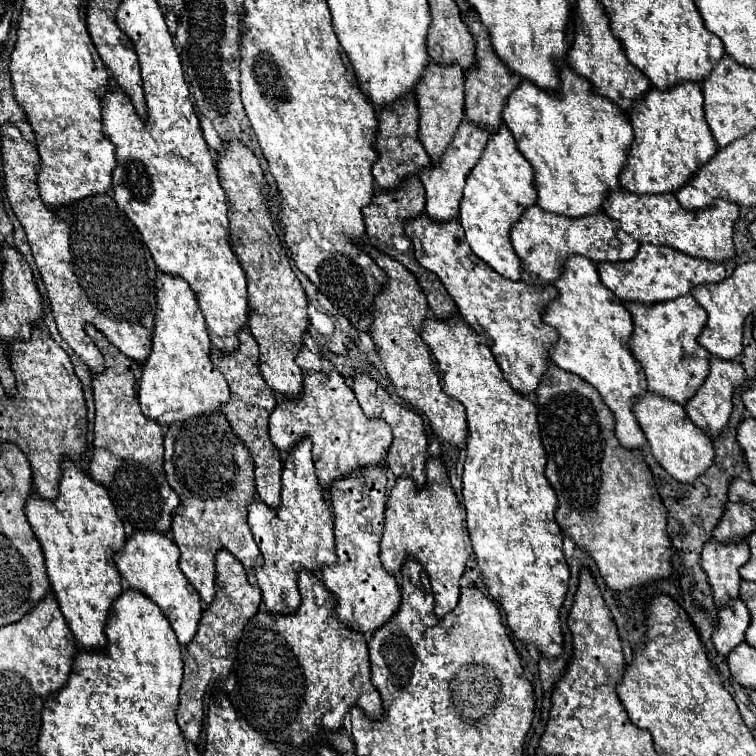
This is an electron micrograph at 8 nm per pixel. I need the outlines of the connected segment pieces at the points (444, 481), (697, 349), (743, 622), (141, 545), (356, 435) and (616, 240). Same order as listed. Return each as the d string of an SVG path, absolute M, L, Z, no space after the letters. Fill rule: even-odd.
M428 458L426 484L418 488L410 478L396 478L384 512L384 534L380 542L380 560L390 574L398 574L406 556L416 558L430 576L436 600L436 616L452 612L460 596L460 578L468 562L466 522L462 506L454 494L448 470L440 458Z
M692 294L660 304L628 302L626 310L634 320L630 352L646 374L648 390L684 406L708 376L710 354L696 342L706 324L706 310L692 298Z
M732 598L728 600L726 606L718 608L718 626L712 634L716 650L728 656L732 648L744 642L744 632L748 624L750 624L750 612L740 598Z
M134 530L130 536L126 536L126 544L120 552L116 552L114 562L124 582L130 588L140 590L142 594L146 594L150 600L154 600L160 606L160 610L164 612L164 616L168 618L170 626L174 628L178 636L178 642L184 646L188 644L188 640L192 640L196 626L200 622L202 600L200 600L200 594L194 590L194 586L188 582L188 578L178 568L178 558L180 558L178 546L172 538L168 538L168 534Z
M302 346L296 356L296 364L304 374L304 394L298 398L278 398L268 424L270 440L286 452L298 444L298 440L308 436L314 444L312 454L318 480L324 494L328 494L332 482L340 476L356 470L358 466L384 462L388 444L392 442L392 432L382 418L368 418L362 412L352 388L344 382L334 364L322 354L314 354Z
M538 204L522 212L520 220L510 228L510 238L516 254L524 264L522 278L536 284L552 284L562 272L562 262L572 254L586 256L592 262L624 262L632 260L640 246L630 234L620 228L620 222L608 218L604 212L592 212L590 216L572 220L544 212Z

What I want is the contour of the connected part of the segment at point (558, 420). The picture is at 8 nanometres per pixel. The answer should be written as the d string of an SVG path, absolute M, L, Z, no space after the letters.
M548 360L548 370L536 388L536 406L540 436L548 456L546 478L558 494L556 522L562 532L572 536L572 540L594 558L602 578L614 592L636 588L650 580L668 578L674 550L666 532L666 508L658 496L654 476L640 450L628 450L616 440L612 414L596 388Z

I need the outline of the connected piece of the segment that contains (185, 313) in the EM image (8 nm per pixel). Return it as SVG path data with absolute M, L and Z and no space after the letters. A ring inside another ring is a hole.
M156 272L156 310L152 330L152 350L142 364L142 378L138 386L138 400L142 412L160 422L184 422L212 410L220 410L230 398L224 374L210 362L210 338L204 316L190 286L166 272Z

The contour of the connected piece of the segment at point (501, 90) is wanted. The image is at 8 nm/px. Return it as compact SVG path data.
M468 10L462 14L462 22L468 26L470 34L476 38L476 64L472 68L468 68L464 72L464 110L466 110L466 116L484 126L486 130L490 132L496 132L500 122L502 122L502 106L506 104L510 92L520 84L520 76L516 76L494 52L492 48L492 42L490 42L490 36L488 36L488 30L486 26L480 22L480 18L476 16L474 10Z

